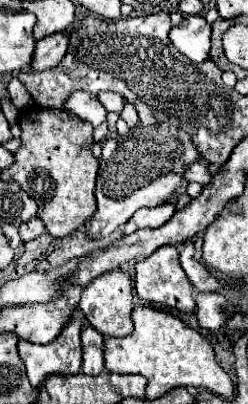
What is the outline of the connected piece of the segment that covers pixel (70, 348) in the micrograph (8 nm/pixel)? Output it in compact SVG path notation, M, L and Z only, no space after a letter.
M72 315L60 335L48 345L34 345L22 339L18 342L20 357L26 365L32 387L40 387L48 375L54 373L80 373L82 367L82 319Z

